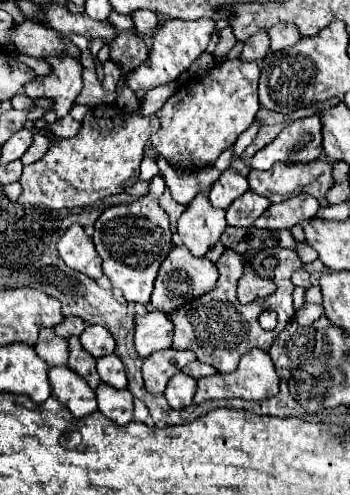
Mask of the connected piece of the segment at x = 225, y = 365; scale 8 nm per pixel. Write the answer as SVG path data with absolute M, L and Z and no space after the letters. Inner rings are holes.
M226 247L224 253L220 255L220 259L216 261L216 269L220 273L216 287L212 291L208 291L208 295L202 295L200 299L194 299L192 303L184 303L184 307L180 307L180 311L172 311L172 315L168 315L168 319L174 325L172 347L194 351L198 361L204 361L204 363L216 367L220 373L232 373L238 367L240 357L246 355L248 351L252 351L254 347L268 351L272 347L276 335L294 319L292 293L294 293L296 285L292 283L292 273L302 269L302 261L296 255L296 251L287 248L265 249L254 255L252 269L256 269L260 277L268 277L270 281L274 281L276 291L264 299L254 299L252 303L246 303L246 305L242 305L236 299L236 283L244 273L244 263L246 263L244 255ZM268 255L276 256L279 261L278 267L274 271L266 271L262 267L262 259ZM268 309L278 313L278 325L274 331L264 331L258 323L260 313L268 311Z

